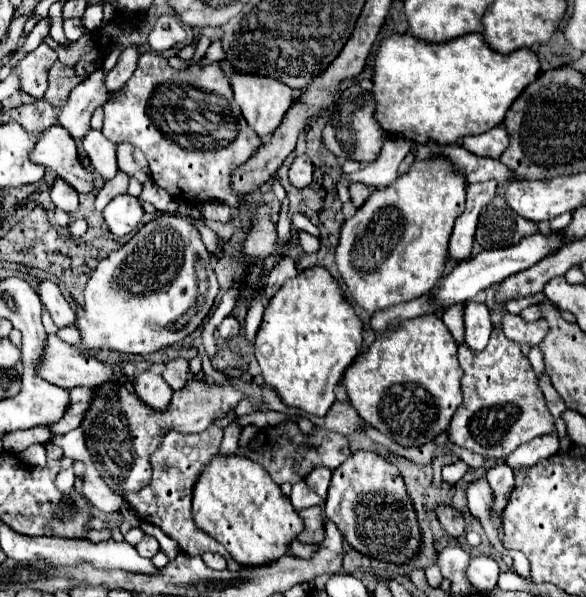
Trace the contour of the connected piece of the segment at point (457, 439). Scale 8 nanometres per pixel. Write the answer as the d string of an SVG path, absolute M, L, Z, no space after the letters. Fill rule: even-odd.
M500 328L492 330L488 346L478 354L466 348L466 344L460 344L458 360L464 370L464 402L456 410L448 428L452 444L486 458L504 460L520 444L554 430L554 418L546 408L544 394L538 388L528 358L522 354L520 344L508 340Z

